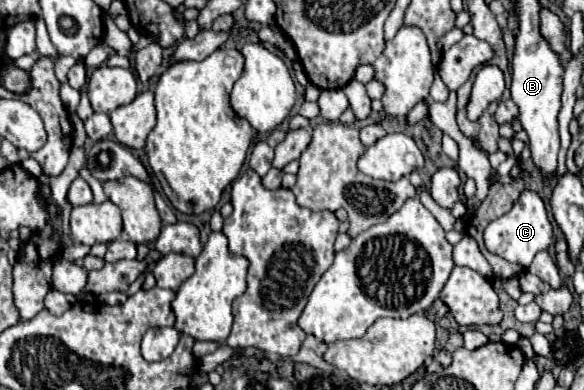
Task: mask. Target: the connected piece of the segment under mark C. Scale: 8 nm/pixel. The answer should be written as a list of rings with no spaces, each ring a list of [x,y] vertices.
[[[522,190],[520,198],[514,202],[514,208],[488,224],[484,230],[484,244],[492,254],[528,268],[534,256],[552,244],[552,226],[548,222],[542,198],[532,190]]]

